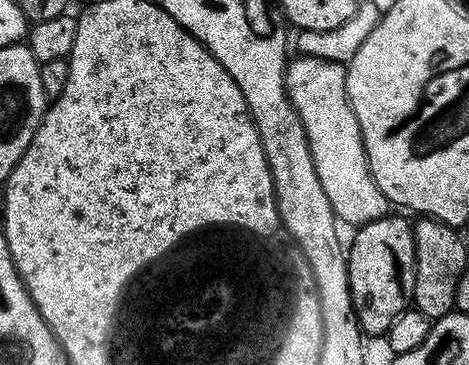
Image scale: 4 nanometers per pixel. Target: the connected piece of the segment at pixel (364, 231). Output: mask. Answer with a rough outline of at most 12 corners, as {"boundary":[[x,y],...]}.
{"boundary":[[385,215],[346,249],[361,330],[383,338],[413,304],[413,222]]}

